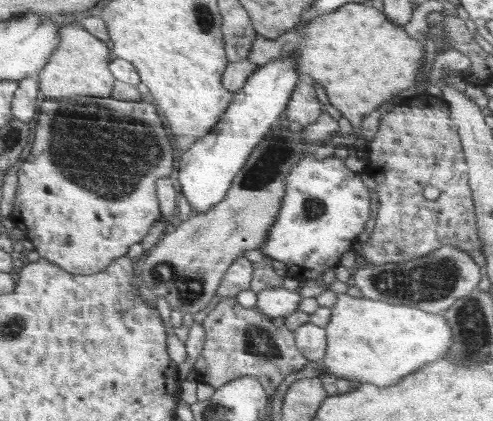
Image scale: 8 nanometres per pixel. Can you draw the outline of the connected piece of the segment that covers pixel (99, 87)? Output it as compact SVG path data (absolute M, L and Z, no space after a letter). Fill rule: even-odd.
M81 23L64 26L62 43L53 56L50 64L37 74L41 90L47 98L67 98L67 96L111 96L114 90L115 77L111 72L113 48L89 32Z

